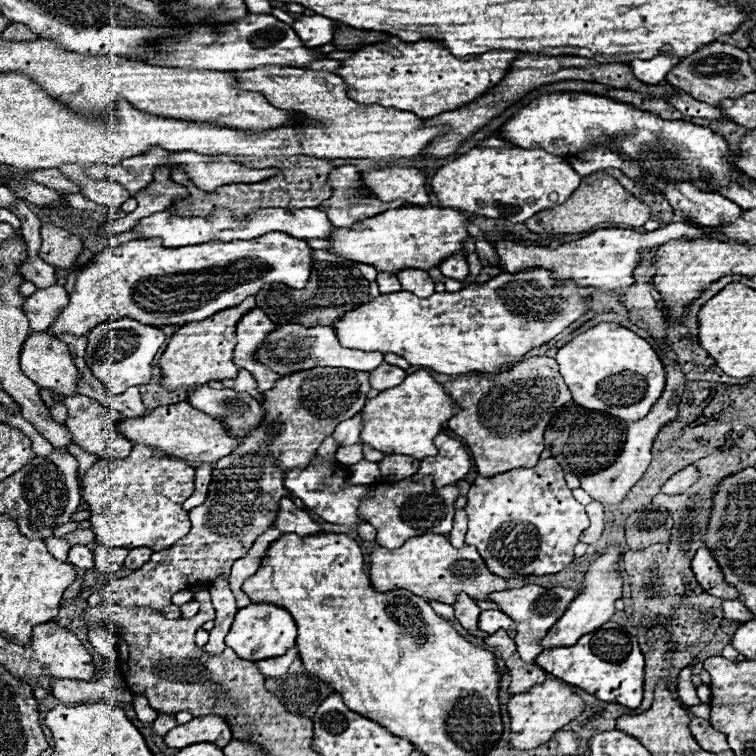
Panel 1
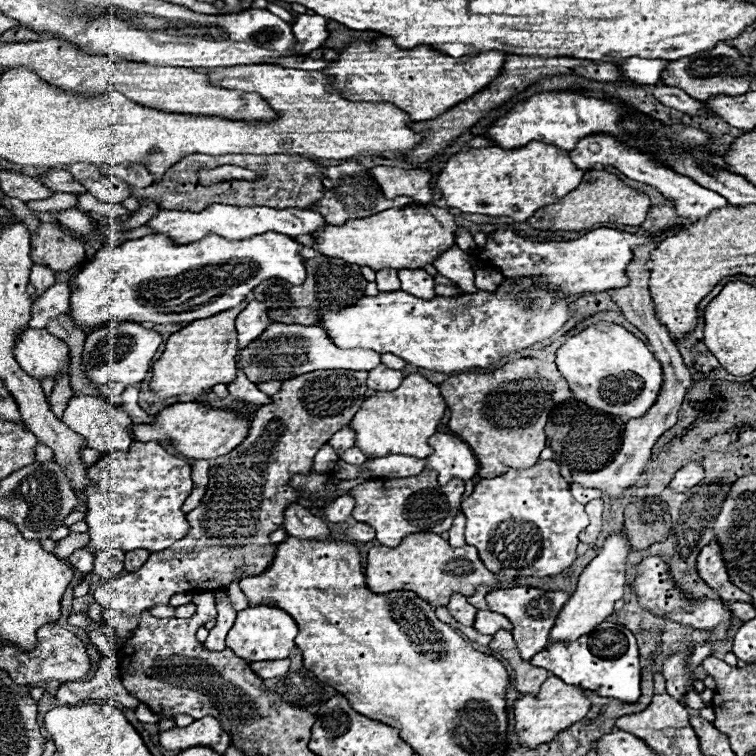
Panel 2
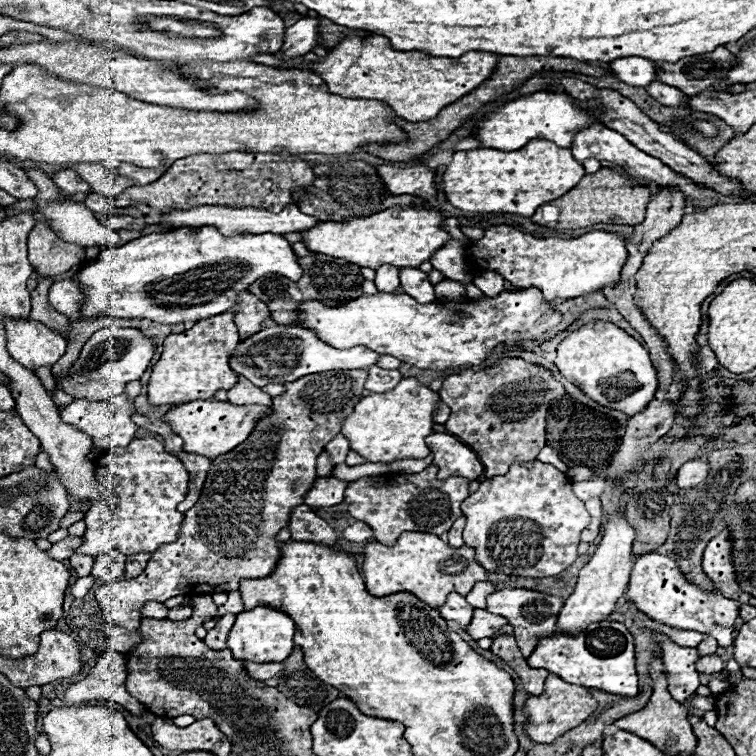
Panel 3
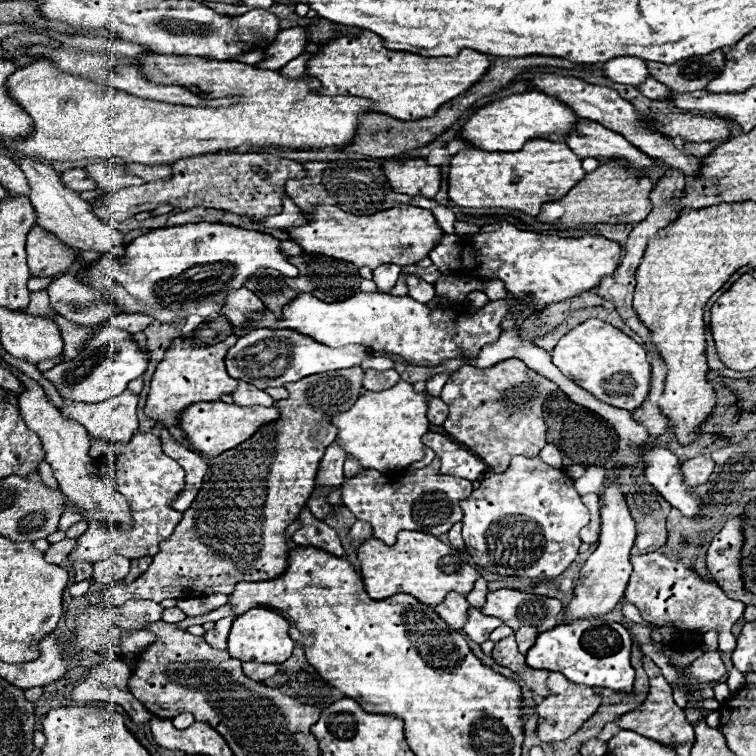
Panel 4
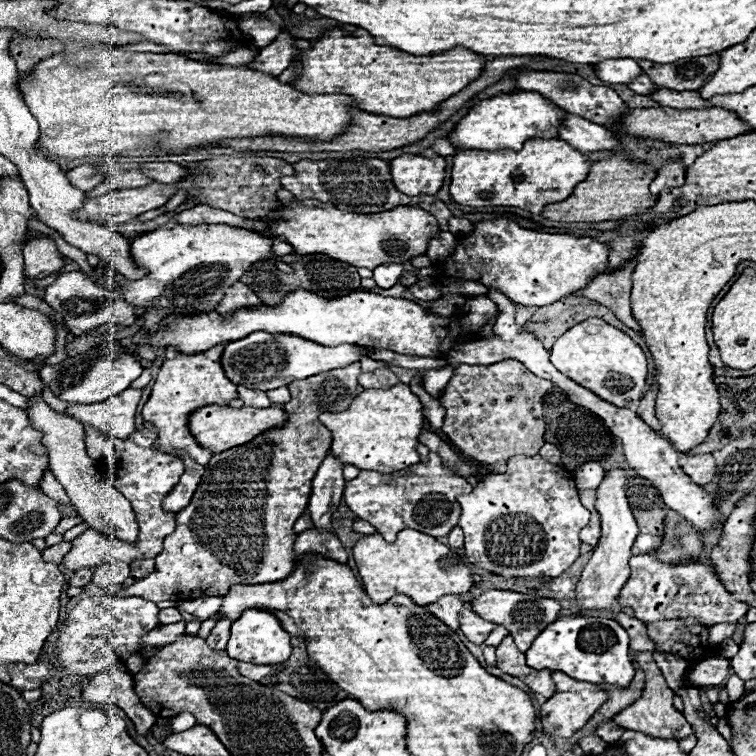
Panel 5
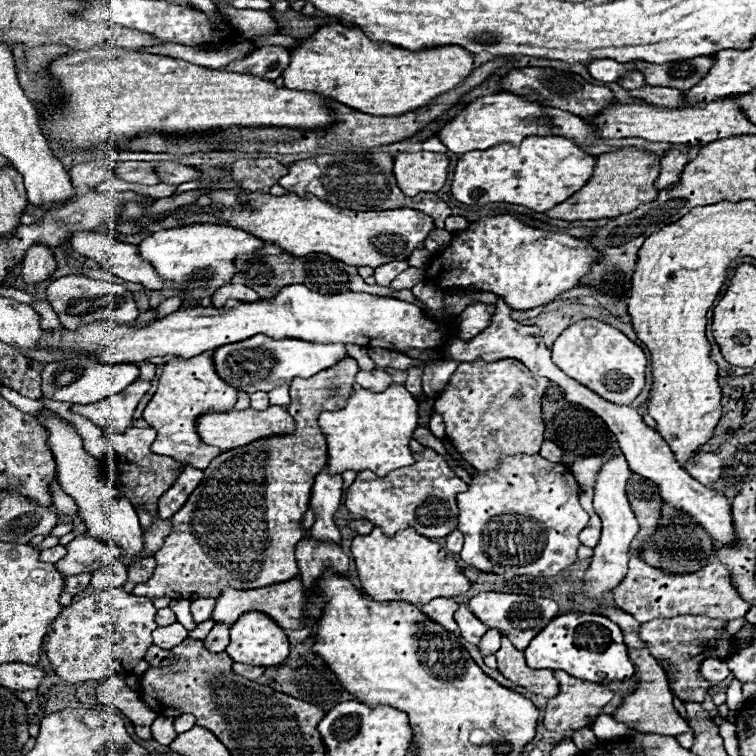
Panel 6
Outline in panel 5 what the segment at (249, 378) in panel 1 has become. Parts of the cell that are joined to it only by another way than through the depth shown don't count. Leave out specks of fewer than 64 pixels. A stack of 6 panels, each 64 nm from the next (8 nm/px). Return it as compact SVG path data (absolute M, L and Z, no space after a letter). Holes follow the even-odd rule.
M238 386L238 398L244 402L244 406L272 406L266 392L248 390L244 386Z

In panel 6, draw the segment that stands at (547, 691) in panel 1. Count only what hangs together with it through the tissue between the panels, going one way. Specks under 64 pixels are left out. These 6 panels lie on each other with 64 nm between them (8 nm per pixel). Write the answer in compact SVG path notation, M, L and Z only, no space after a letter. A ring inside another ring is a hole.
M556 670L554 676L560 682L560 694L550 698L548 704L546 704L546 710L544 710L544 726L546 726L546 730L554 730L554 732L560 732L560 734L568 736L574 730L586 728L600 714L602 706L606 706L614 696L614 692L608 690L606 686L596 684L596 682L580 682L578 678L572 678L572 676L564 674L562 670Z

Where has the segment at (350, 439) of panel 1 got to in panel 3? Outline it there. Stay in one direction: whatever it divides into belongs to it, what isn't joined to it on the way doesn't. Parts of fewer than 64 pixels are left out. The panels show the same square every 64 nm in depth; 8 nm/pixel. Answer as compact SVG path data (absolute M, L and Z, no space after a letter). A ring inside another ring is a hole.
M336 434L336 438L332 438L332 442L328 442L326 450L332 456L332 466L336 466L336 464L344 462L344 458L346 458L346 454L350 450L350 442L348 442L348 438L344 434Z

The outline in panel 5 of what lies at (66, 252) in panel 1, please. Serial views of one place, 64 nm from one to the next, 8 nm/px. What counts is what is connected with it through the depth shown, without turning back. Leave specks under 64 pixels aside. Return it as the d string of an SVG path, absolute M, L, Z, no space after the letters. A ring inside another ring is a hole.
M32 236L24 246L24 264L26 276L32 278L46 278L58 272L66 260L58 252L56 244L48 236Z

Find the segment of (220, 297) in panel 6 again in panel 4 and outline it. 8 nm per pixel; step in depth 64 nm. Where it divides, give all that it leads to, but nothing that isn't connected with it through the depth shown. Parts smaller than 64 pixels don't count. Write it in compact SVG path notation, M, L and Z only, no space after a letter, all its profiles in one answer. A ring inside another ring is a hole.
M240 288L240 290L230 290L226 306L220 310L222 316L226 316L236 328L244 328L248 324L246 316L252 312L264 312L266 306L260 302L260 298L256 298L256 294L252 294L248 288Z

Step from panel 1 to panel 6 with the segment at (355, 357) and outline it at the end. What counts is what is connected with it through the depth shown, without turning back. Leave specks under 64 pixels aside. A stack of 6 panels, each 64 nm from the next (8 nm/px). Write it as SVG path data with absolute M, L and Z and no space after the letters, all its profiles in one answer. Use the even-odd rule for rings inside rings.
M256 334L256 338L248 338L246 342L234 342L232 346L220 346L214 352L214 366L220 378L224 378L230 386L244 392L270 392L276 386L292 382L292 378L310 378L320 370L326 370L338 362L348 358L344 344L316 344L296 338L272 340L264 334Z

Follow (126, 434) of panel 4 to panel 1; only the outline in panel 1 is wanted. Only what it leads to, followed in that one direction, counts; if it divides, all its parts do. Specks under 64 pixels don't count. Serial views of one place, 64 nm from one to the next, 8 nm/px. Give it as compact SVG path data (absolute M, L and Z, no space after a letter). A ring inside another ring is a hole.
M76 394L72 398L62 398L62 404L68 408L68 420L66 426L74 438L74 444L80 446L86 452L96 454L98 460L104 458L126 458L132 450L132 442L128 442L118 430L116 430L116 418L120 418L120 414L108 406L102 406L100 402Z

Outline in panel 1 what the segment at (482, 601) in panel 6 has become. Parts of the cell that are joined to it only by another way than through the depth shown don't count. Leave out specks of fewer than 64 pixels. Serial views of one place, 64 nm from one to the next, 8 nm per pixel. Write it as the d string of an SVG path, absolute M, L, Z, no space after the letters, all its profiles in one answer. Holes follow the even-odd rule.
M528 584L516 590L502 590L502 592L492 592L490 602L496 602L504 614L508 614L516 622L516 646L520 652L520 658L528 664L536 664L536 656L542 652L540 650L540 640L544 634L560 620L560 614L568 608L568 602L576 598L578 590L564 588L564 586L554 586L554 588L542 588L536 584Z

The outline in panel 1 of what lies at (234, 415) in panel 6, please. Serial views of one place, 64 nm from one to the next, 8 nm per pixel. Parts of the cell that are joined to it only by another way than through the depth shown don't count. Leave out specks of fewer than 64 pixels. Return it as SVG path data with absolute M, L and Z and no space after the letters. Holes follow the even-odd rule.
M178 402L170 406L158 406L144 416L128 418L122 416L118 420L118 432L128 438L132 444L146 444L152 446L154 452L160 456L174 456L186 462L218 462L218 458L228 456L236 448L236 438L230 438L220 420L206 416L198 410L194 410L188 402Z

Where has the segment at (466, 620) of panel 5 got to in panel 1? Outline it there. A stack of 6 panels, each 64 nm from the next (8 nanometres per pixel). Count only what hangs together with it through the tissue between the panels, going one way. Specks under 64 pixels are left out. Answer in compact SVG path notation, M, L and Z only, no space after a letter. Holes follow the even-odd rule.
M484 610L480 614L478 620L478 628L486 634L494 634L496 630L508 630L508 634L514 638L516 636L516 624L512 622L512 618L508 618L504 612L500 610Z

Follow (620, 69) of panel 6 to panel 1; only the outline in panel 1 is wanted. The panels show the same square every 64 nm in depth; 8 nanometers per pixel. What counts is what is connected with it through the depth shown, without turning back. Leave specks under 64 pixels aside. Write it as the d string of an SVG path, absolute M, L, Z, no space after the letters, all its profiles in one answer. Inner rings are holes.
M660 54L656 58L650 58L650 60L632 60L630 66L632 66L632 72L634 76L644 82L644 84L660 84L664 82L666 74L680 62L680 58L676 56L666 56L666 54Z

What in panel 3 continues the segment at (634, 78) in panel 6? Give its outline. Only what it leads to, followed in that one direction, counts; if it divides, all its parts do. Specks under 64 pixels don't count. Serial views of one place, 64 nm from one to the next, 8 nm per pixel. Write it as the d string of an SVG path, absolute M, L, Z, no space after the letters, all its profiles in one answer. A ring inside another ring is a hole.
M652 82L646 86L648 94L658 100L664 106L676 106L676 108L688 108L688 96L680 94L680 90L672 90L672 86L664 86L662 82Z

